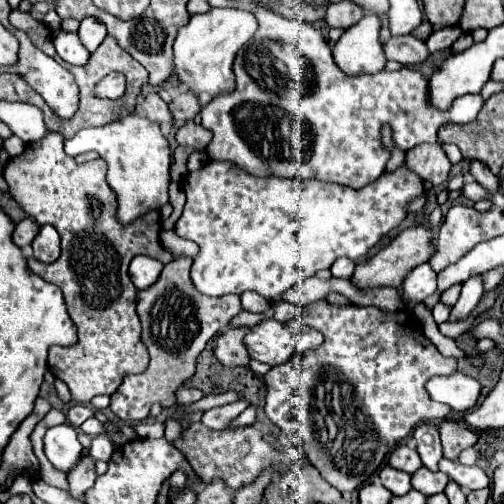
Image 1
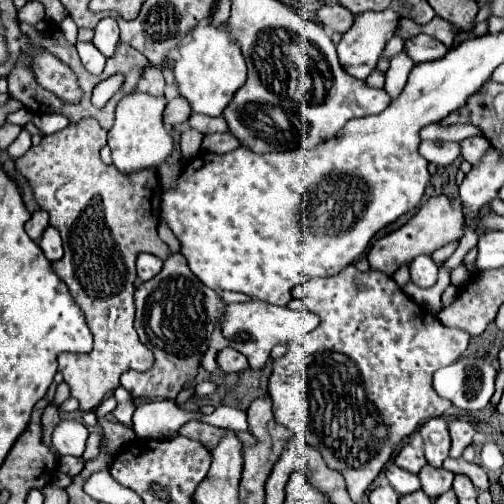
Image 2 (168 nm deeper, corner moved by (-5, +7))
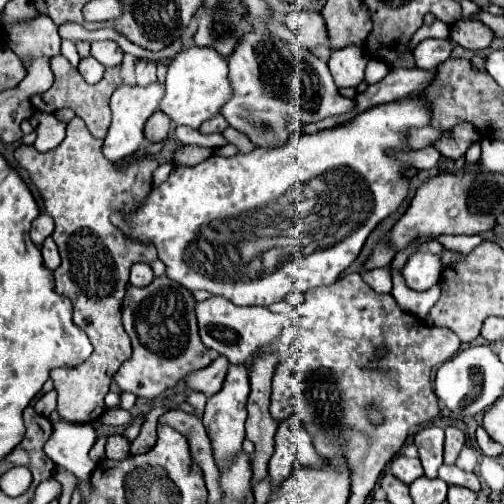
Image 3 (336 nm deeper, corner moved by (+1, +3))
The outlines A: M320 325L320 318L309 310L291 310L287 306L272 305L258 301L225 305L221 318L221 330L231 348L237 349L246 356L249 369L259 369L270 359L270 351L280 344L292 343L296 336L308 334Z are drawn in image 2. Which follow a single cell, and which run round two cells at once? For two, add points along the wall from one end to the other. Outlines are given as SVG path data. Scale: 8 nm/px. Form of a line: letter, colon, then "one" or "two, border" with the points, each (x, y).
A: one

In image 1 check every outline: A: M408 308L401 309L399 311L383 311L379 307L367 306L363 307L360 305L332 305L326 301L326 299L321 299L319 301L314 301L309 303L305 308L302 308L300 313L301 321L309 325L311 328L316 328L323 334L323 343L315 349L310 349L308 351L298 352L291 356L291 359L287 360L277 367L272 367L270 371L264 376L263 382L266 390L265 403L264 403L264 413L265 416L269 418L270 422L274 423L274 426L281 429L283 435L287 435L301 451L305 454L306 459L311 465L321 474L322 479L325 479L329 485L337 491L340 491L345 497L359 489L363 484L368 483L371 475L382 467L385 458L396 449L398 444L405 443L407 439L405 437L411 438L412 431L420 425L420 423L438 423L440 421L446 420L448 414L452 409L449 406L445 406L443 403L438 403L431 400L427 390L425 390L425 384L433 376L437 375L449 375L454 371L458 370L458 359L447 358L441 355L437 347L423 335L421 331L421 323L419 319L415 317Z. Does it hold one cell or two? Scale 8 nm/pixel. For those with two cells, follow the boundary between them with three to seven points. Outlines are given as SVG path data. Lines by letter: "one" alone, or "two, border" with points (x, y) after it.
A: one

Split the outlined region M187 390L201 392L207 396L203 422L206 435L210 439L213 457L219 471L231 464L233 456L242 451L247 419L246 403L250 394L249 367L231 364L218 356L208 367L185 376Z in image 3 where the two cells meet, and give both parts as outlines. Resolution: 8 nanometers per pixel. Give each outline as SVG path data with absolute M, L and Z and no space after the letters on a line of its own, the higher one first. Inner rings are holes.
M218 356L208 367L191 372L185 376L187 390L201 392L207 397L222 389L224 377L228 373L229 361Z
M229 363L228 373L224 377L222 389L207 397L203 422L206 435L210 439L213 457L219 471L231 464L233 456L242 451L245 439L245 423L247 419L246 403L250 394L249 367Z

